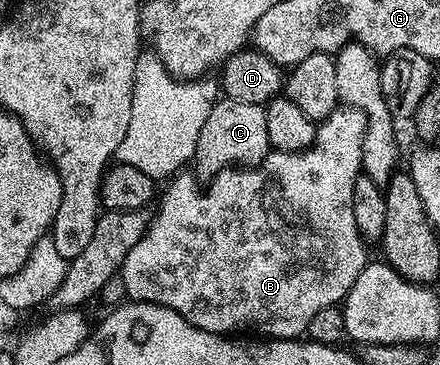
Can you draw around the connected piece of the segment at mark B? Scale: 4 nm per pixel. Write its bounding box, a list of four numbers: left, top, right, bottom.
[119,106,367,340]

